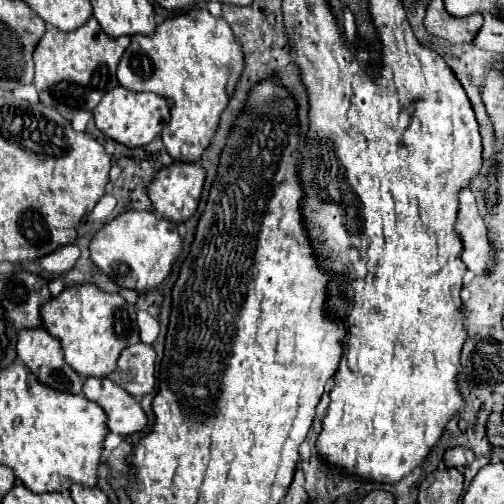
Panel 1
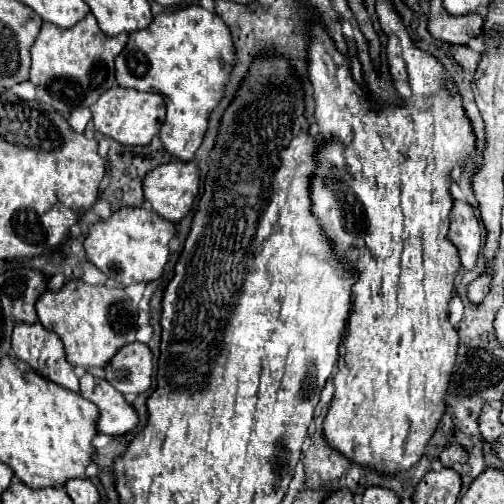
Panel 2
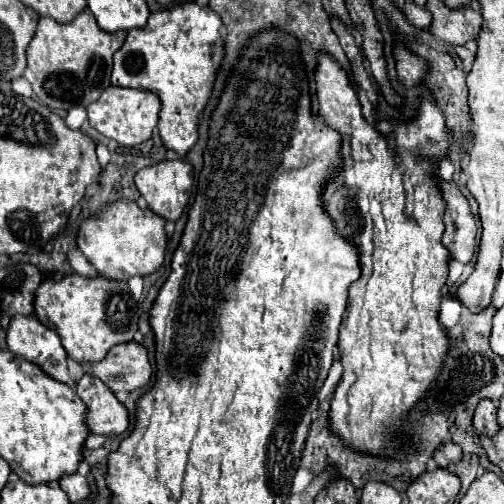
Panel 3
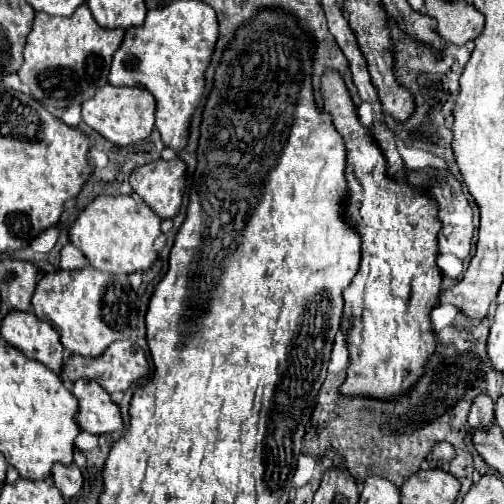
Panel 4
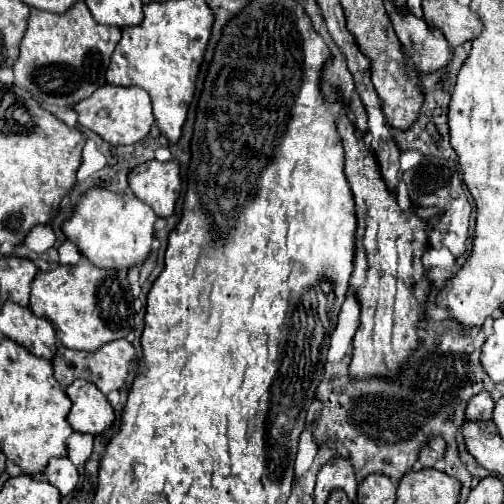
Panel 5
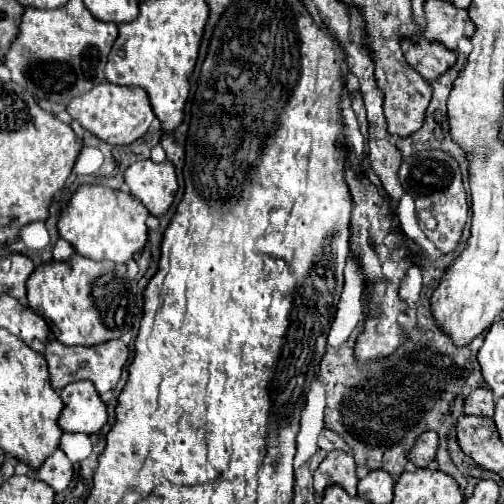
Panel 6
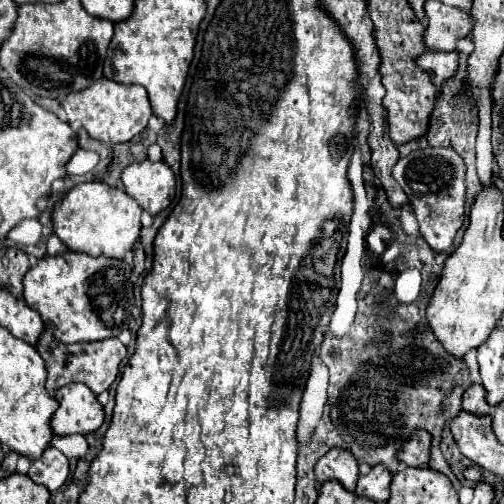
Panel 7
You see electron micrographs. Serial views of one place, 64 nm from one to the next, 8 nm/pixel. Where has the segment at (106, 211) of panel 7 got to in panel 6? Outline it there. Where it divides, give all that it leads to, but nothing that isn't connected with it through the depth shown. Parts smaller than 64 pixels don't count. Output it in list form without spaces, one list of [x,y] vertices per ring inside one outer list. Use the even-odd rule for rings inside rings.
[[[82,184],[66,208],[60,212],[58,234],[72,244],[72,248],[92,260],[112,260],[118,264],[128,262],[138,256],[138,252],[148,242],[146,228],[148,210],[134,196],[124,190],[114,190],[102,184]]]

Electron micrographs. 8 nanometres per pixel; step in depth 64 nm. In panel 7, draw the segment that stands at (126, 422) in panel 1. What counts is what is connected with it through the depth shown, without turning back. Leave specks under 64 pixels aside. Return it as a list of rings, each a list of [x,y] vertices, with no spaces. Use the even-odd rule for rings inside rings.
[[[66,384],[56,390],[58,410],[52,416],[52,432],[56,436],[70,434],[90,434],[98,430],[104,422],[102,404],[96,400],[94,392],[84,384]]]

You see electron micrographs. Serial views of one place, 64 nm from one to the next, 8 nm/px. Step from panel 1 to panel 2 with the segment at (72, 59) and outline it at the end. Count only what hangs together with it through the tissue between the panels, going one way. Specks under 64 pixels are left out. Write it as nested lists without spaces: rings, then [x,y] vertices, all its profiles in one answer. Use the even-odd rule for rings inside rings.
[[[92,14],[76,22],[72,28],[58,28],[56,24],[42,22],[40,34],[30,48],[32,66],[30,82],[36,86],[38,102],[68,116],[74,108],[90,108],[108,88],[116,86],[114,58],[122,52],[128,34],[106,36]]]

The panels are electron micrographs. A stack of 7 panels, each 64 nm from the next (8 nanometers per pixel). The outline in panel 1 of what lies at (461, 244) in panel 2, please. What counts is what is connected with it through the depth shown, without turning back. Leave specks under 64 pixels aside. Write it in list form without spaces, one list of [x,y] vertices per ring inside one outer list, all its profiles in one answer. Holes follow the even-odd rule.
[[[460,190],[460,206],[456,218],[456,234],[462,240],[462,262],[472,274],[484,274],[494,262],[492,242],[488,240],[486,222],[478,214],[476,200],[470,190]]]

